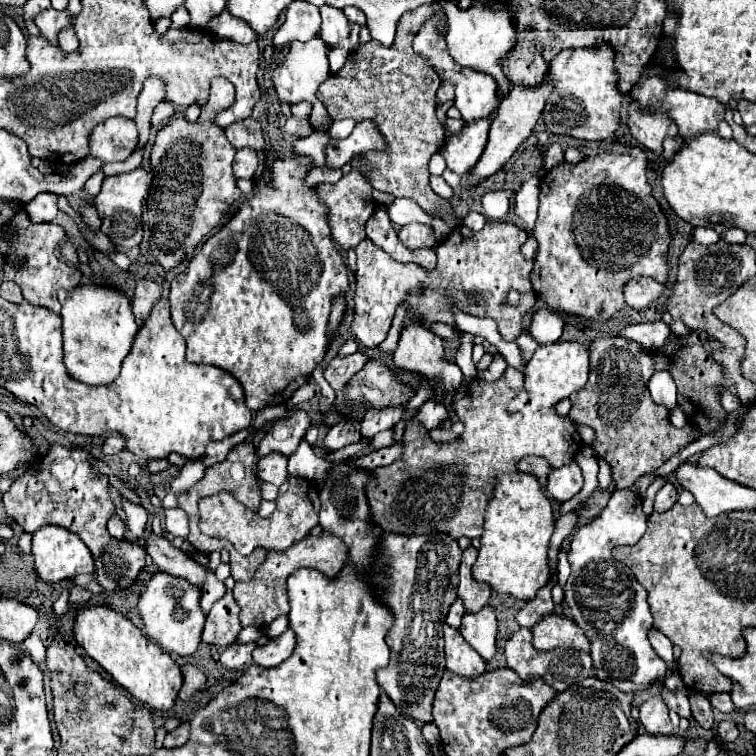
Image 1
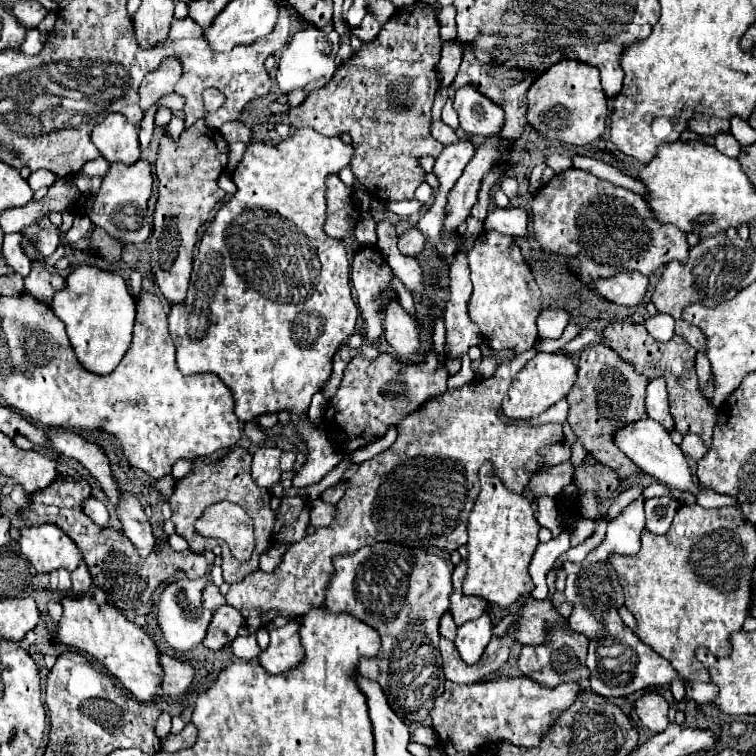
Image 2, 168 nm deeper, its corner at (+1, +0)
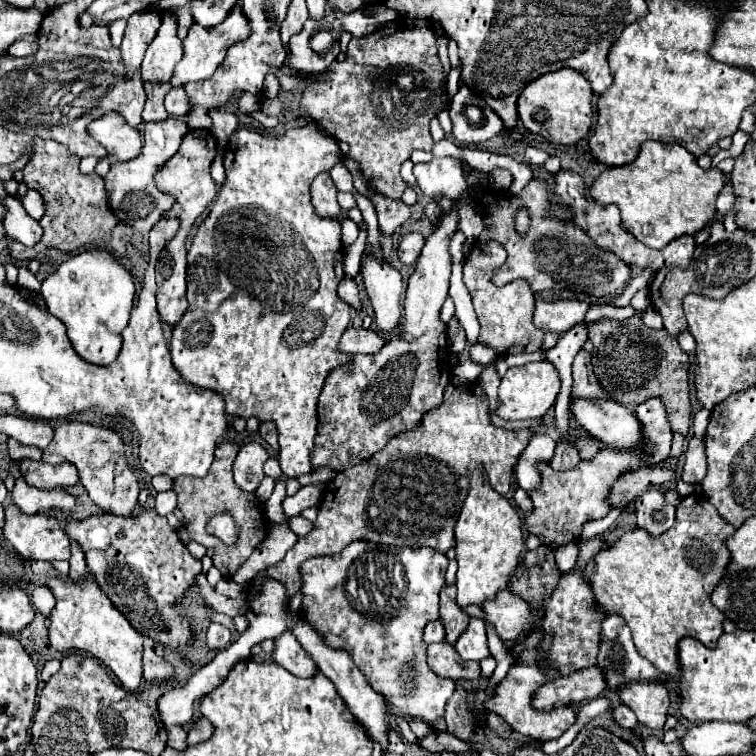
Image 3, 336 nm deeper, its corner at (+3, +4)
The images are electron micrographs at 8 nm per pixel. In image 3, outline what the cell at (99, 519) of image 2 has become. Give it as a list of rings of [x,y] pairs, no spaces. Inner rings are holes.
[[[18,478],[12,490],[12,500],[14,504],[24,512],[24,514],[38,514],[42,510],[72,510],[76,504],[76,498],[70,496],[64,490],[40,490],[30,484],[26,484],[24,478]]]

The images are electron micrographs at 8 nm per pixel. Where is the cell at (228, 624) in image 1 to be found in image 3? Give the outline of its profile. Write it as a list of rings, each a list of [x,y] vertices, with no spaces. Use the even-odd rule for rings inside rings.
[[[210,624],[208,626],[208,634],[206,634],[206,642],[210,650],[224,650],[232,640],[232,634],[228,628],[220,626],[220,624]]]

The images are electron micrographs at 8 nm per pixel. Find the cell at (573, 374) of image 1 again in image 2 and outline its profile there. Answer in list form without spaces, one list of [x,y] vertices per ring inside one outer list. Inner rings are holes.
[[[538,352],[532,362],[528,362],[514,378],[510,384],[504,400],[502,400],[502,410],[508,418],[534,418],[540,416],[546,408],[556,404],[558,400],[566,398],[570,388],[576,382],[576,364],[572,362],[570,356],[566,354],[548,354],[548,352]]]

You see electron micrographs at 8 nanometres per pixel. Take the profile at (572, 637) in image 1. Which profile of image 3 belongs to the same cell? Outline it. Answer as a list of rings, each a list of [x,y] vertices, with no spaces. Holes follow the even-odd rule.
[[[502,590],[496,594],[494,600],[484,602],[482,610],[486,616],[486,624],[492,624],[496,634],[504,642],[516,640],[524,632],[526,624],[532,620],[532,610],[528,608],[528,604],[508,590]]]

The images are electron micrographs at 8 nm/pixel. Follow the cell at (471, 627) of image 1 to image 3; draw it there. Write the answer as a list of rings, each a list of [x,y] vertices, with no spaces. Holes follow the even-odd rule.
[[[472,618],[468,630],[458,638],[456,650],[464,660],[484,660],[490,656],[486,642],[486,624],[482,618]]]

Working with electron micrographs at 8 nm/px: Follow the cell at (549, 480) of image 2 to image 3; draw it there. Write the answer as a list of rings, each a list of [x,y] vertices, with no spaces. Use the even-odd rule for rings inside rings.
[[[558,440],[556,442],[556,454],[550,460],[550,466],[554,470],[570,470],[580,462],[578,450],[574,448],[574,444],[570,444],[568,440]]]

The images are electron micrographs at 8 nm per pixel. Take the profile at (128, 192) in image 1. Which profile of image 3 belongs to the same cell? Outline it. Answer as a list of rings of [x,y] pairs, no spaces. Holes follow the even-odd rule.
[[[168,118],[164,122],[148,122],[144,126],[144,146],[142,152],[128,162],[116,162],[112,164],[106,180],[106,192],[110,194],[110,206],[114,206],[114,214],[118,214],[118,220],[134,226],[138,232],[148,234],[152,226],[162,218],[164,212],[168,212],[174,204],[174,198],[170,194],[160,192],[154,182],[154,174],[158,168],[164,166],[164,162],[174,156],[180,148],[182,138],[186,136],[188,126],[186,122],[178,118]]]

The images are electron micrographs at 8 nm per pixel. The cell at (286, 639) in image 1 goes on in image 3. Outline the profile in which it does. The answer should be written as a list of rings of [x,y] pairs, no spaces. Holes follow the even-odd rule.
[[[290,632],[282,634],[282,638],[276,640],[276,650],[272,656],[278,666],[286,668],[298,678],[312,678],[318,672],[316,662],[310,658],[310,654],[306,654],[306,650],[302,650],[302,646],[298,646],[296,638]]]

